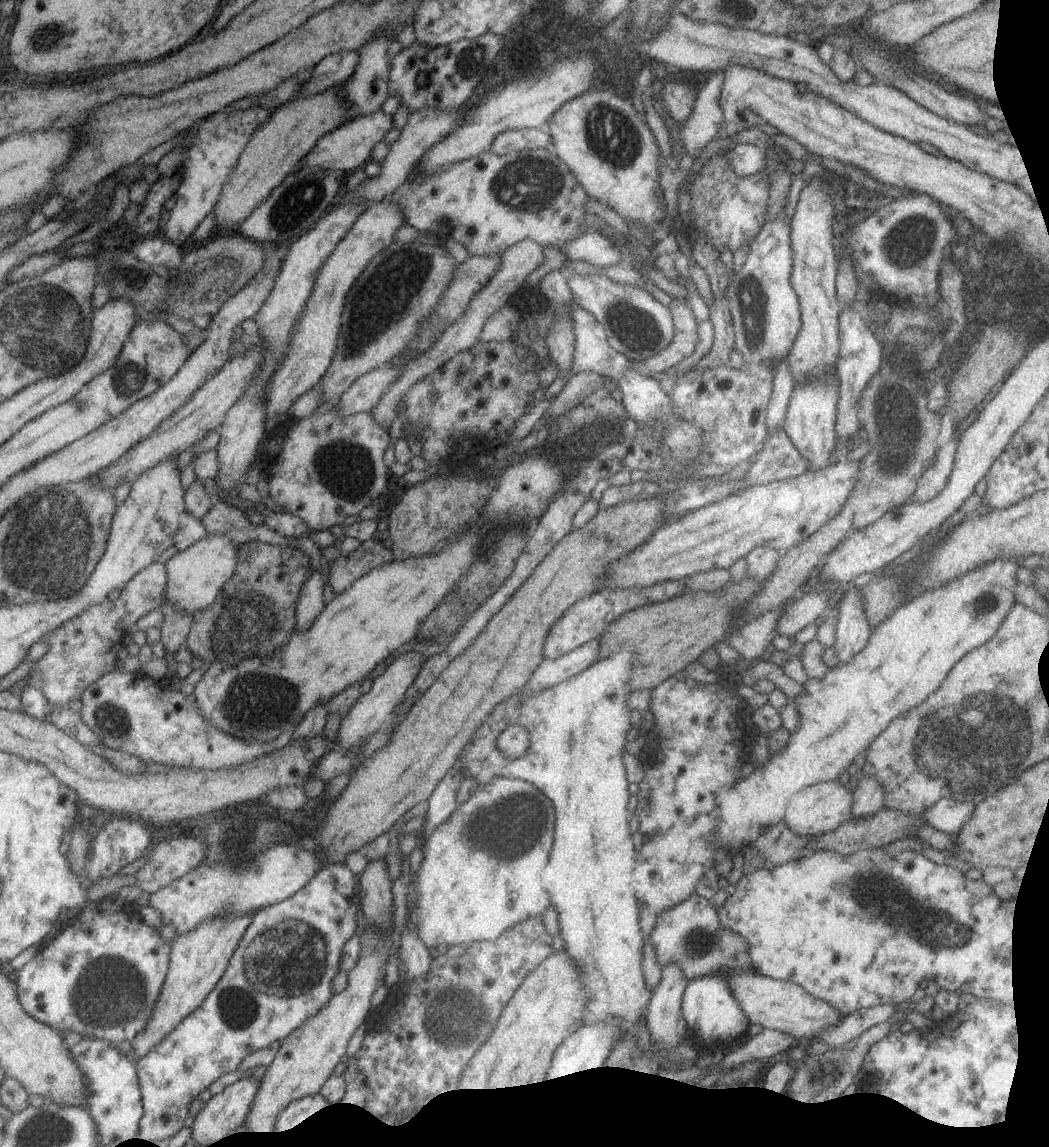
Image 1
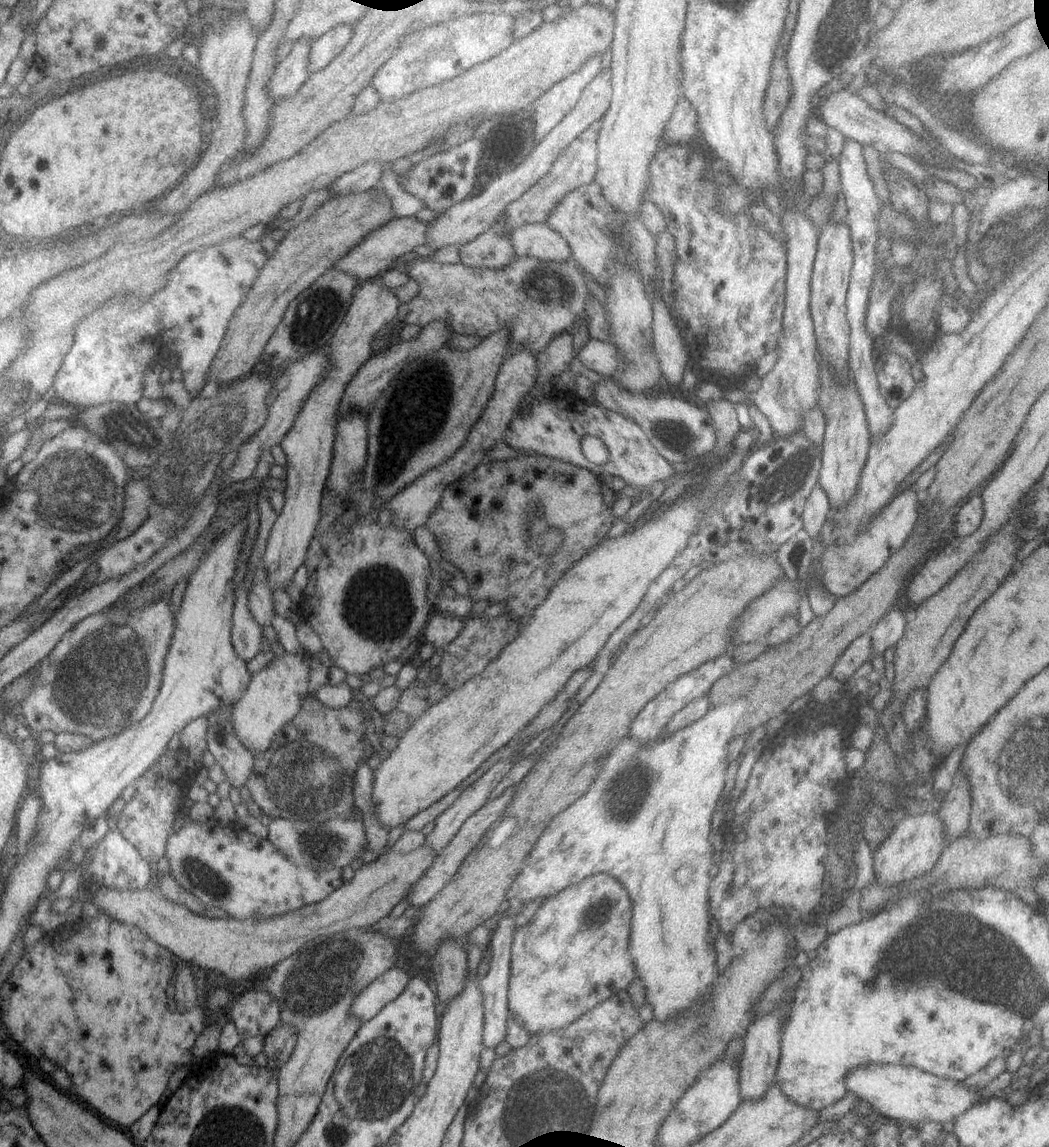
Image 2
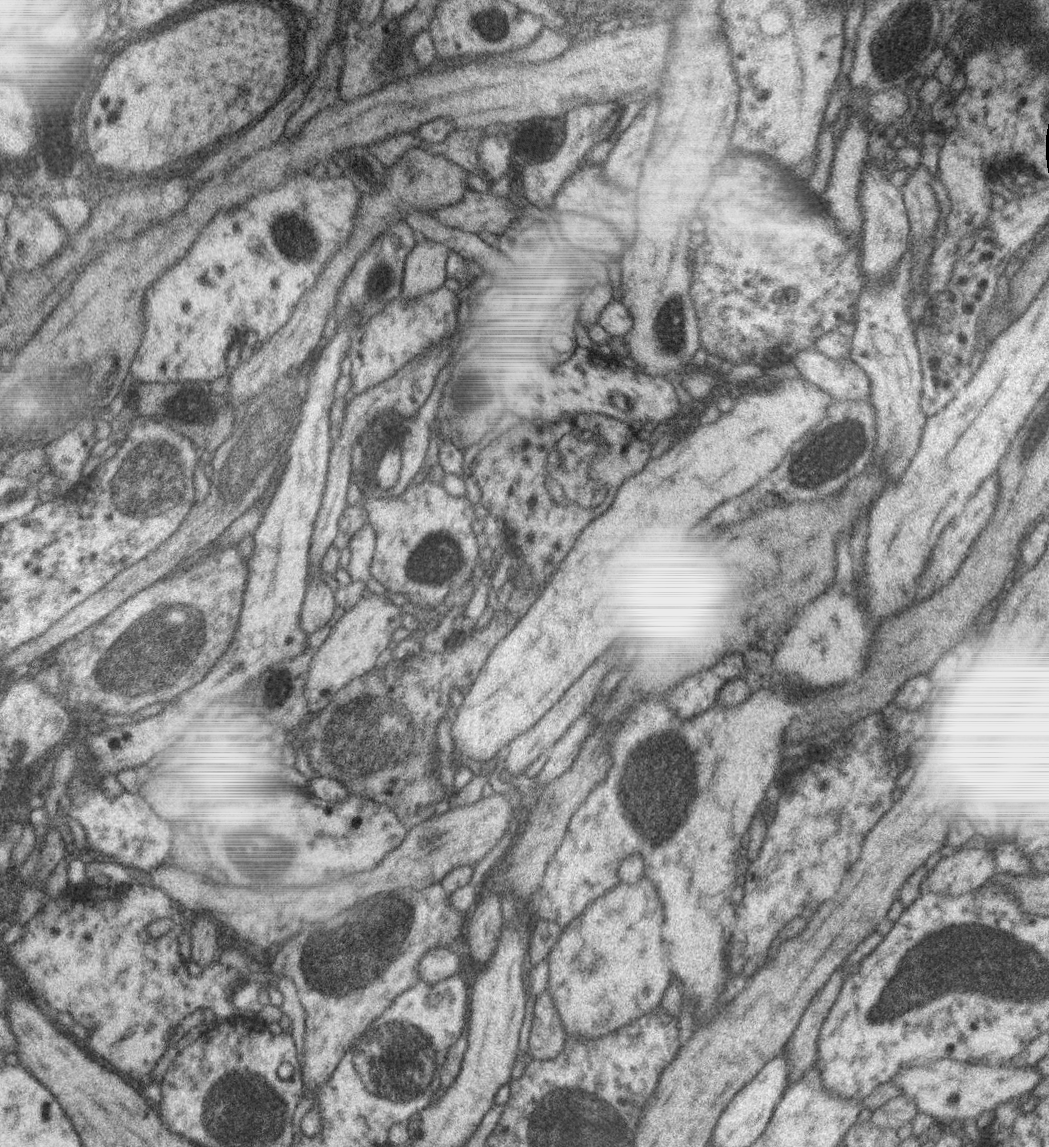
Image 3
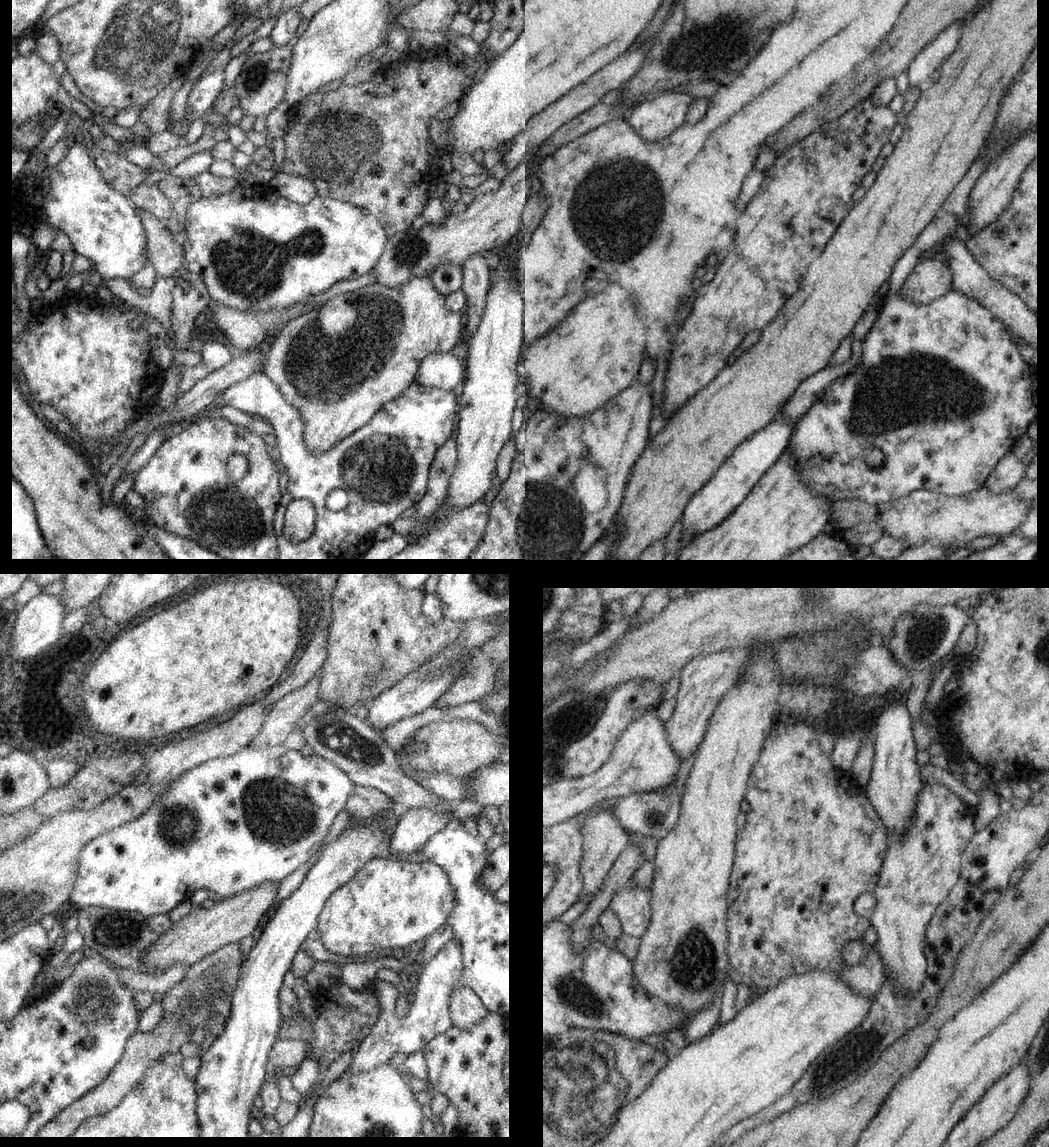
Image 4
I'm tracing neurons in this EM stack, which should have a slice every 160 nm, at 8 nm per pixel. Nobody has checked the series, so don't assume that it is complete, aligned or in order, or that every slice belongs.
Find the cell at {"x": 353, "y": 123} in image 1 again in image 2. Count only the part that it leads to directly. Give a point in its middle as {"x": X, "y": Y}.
{"x": 369, "y": 259}

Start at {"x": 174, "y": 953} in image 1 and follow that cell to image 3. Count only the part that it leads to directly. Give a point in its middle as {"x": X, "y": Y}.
{"x": 348, "y": 972}

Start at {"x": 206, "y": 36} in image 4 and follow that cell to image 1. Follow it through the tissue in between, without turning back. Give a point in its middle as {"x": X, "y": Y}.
{"x": 44, "y": 549}

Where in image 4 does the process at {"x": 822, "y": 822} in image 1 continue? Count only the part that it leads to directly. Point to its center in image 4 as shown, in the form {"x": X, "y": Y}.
{"x": 931, "y": 279}

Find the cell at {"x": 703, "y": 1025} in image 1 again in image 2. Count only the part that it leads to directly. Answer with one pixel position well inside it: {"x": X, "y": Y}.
{"x": 948, "y": 990}

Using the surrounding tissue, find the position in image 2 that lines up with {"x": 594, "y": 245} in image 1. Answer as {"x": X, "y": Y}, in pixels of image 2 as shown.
{"x": 627, "y": 361}

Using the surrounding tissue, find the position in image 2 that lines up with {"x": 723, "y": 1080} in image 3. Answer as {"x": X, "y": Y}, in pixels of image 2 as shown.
{"x": 692, "y": 1049}

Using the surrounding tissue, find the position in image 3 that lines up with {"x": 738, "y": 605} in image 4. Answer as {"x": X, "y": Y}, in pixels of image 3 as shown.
{"x": 677, "y": 40}

